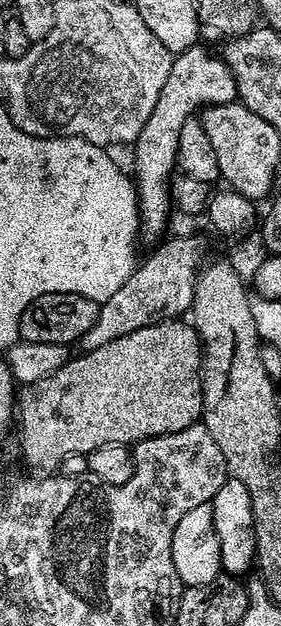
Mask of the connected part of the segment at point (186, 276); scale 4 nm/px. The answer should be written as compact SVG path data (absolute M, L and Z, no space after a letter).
M172 238L164 243L148 259L141 261L132 275L103 302L100 315L78 343L81 351L102 348L102 344L110 344L110 340L118 340L118 336L126 336L126 332L138 332L138 328L146 328L155 322L166 322L187 315L192 309L196 280L205 261L204 250L196 238Z

